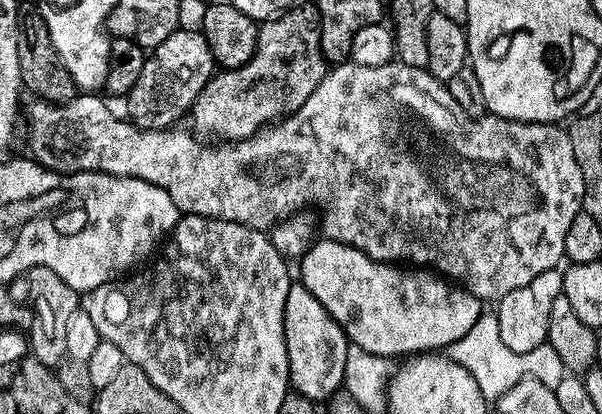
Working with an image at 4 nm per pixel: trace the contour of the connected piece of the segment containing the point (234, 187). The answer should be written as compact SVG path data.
M345 60L333 65L325 73L323 80L310 92L310 100L302 104L287 118L262 128L256 134L243 138L241 142L231 144L212 144L216 146L203 146L201 139L195 133L181 128L165 128L162 130L141 130L132 125L131 121L119 118L112 114L112 110L96 98L95 93L80 92L68 102L41 102L33 101L28 110L28 146L31 157L47 170L59 174L80 174L84 170L92 170L95 174L113 174L116 178L141 178L158 188L162 188L174 200L181 215L197 214L207 218L221 218L227 222L237 222L255 230L267 231L285 218L299 214L311 202L324 202L324 215L318 218L318 226L324 229L323 237L330 242L341 242L353 246L379 262L393 264L411 264L416 268L427 268L449 280L459 284L476 298L499 300L505 298L514 288L522 288L547 270L555 270L564 258L564 245L566 232L574 216L582 213L584 204L584 181L582 168L574 156L572 141L568 130L556 124L546 122L515 122L509 118L483 116L473 118L468 115L450 96L447 85L439 82L427 69L419 70L393 60L382 64L378 68L366 68L362 64Z

